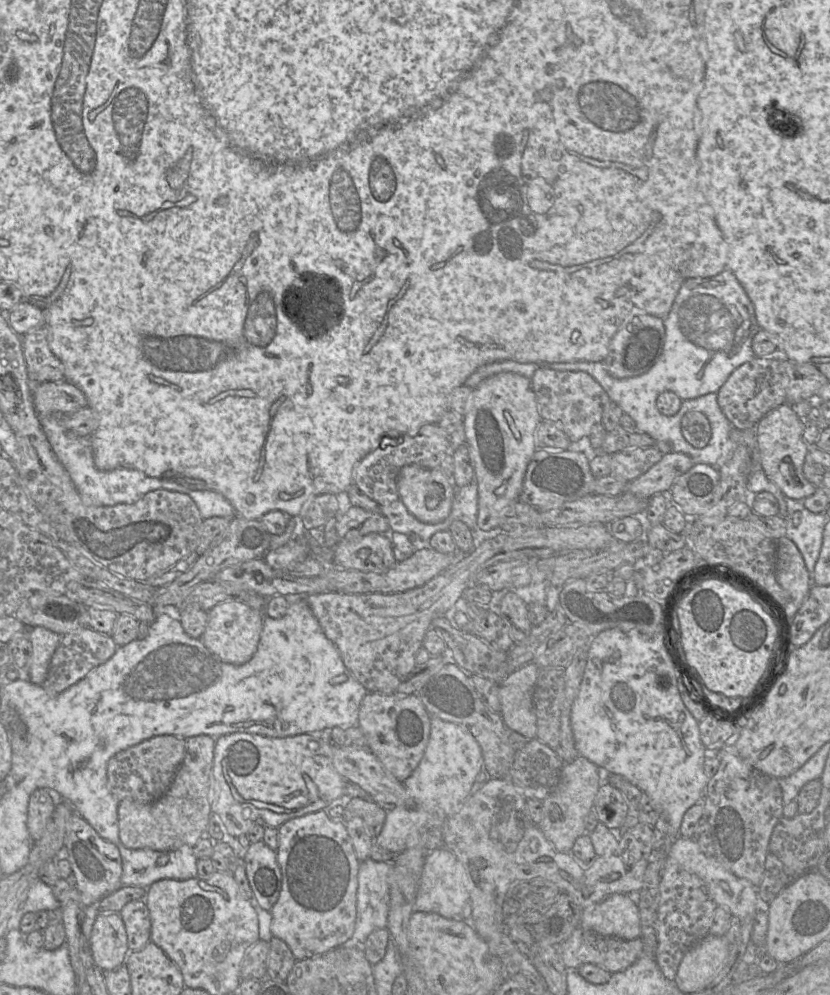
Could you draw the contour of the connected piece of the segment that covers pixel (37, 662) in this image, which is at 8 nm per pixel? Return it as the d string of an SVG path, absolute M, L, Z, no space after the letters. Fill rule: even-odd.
M42 626L29 628L26 636L31 643L31 654L20 678L27 679L35 685L42 685L62 636Z

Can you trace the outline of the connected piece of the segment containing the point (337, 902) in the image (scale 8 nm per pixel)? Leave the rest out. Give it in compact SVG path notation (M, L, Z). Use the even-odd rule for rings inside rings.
M326 810L288 820L278 828L276 853L282 874L282 887L278 900L269 911L272 936L283 940L296 960L324 954L348 942L355 929L360 862L345 824L332 820Z

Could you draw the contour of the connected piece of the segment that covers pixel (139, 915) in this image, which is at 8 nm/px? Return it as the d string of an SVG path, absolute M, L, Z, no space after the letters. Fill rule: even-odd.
M144 900L127 903L119 912L127 933L130 951L139 951L151 941L151 920Z

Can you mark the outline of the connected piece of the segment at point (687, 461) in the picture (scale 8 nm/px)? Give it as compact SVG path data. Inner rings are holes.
M664 454L661 460L646 473L631 481L626 490L646 499L650 499L655 494L668 493L675 480L694 464L694 460L687 454Z

